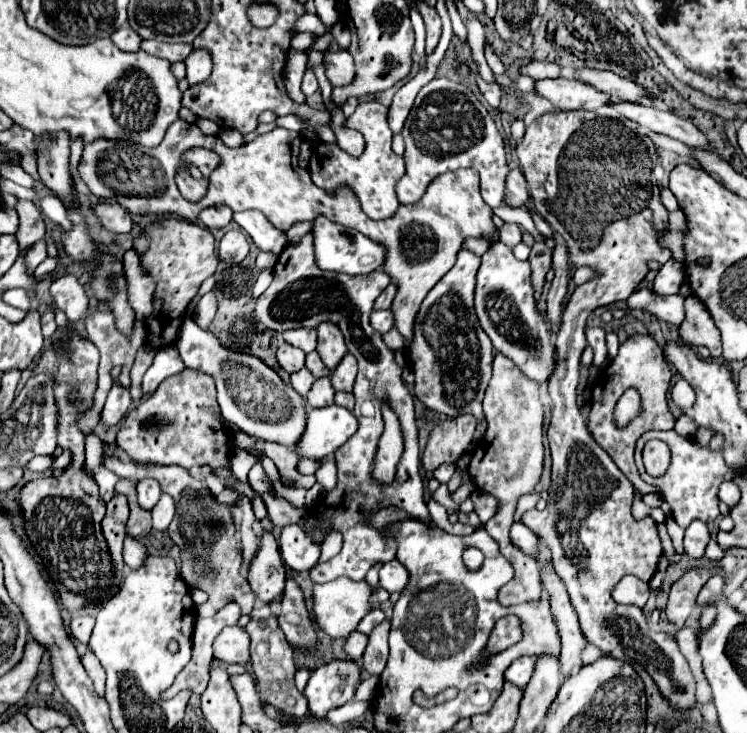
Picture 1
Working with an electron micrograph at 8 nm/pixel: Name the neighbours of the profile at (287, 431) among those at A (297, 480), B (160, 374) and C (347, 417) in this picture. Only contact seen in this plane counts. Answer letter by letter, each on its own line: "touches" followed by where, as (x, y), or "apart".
A: touches (278, 443)
B: touches (180, 356)
C: touches (302, 432)

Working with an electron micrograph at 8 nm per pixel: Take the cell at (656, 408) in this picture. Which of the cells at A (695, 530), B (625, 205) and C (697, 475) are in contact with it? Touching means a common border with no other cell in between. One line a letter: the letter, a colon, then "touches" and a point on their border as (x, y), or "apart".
A: apart
B: touches (608, 454)
C: touches (634, 460)

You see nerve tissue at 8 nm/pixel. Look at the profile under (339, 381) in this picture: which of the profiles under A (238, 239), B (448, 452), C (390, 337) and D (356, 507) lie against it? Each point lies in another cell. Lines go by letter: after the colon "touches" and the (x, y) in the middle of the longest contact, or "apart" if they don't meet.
A: apart
B: apart
C: apart
D: touches (357, 369)

